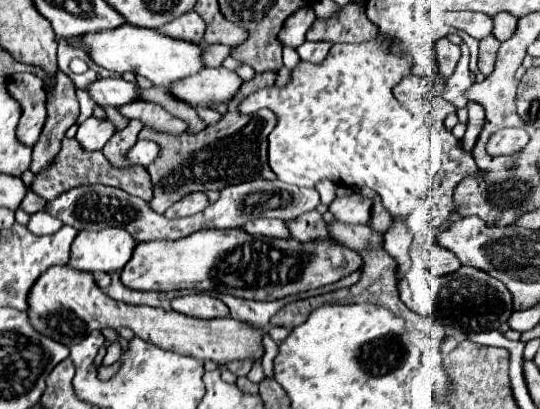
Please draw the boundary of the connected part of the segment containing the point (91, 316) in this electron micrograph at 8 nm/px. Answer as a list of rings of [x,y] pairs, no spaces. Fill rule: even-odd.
[[[55,265],[49,267],[31,287],[29,291],[29,323],[31,327],[67,347],[83,341],[87,337],[87,331],[93,329],[119,329],[127,327],[143,341],[149,341],[161,349],[169,349],[175,353],[191,355],[201,361],[213,359],[219,365],[225,365],[233,359],[261,359],[265,353],[263,349],[263,335],[265,331],[257,331],[255,327],[249,327],[247,323],[237,323],[231,317],[221,319],[193,319],[187,315],[181,315],[177,311],[165,311],[157,307],[147,305],[125,305],[119,301],[113,301],[107,293],[103,293],[97,283],[93,281],[91,273],[71,269],[67,265]]]

